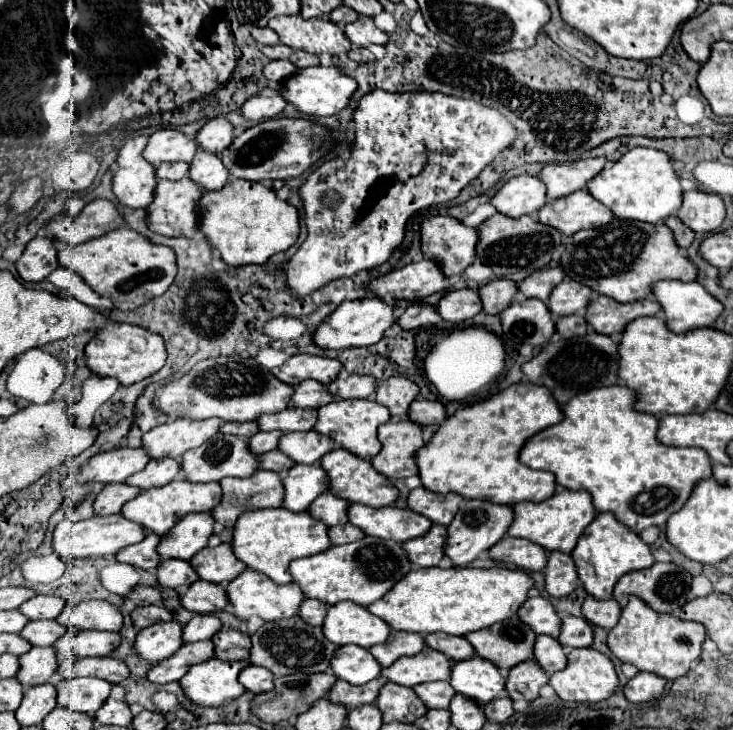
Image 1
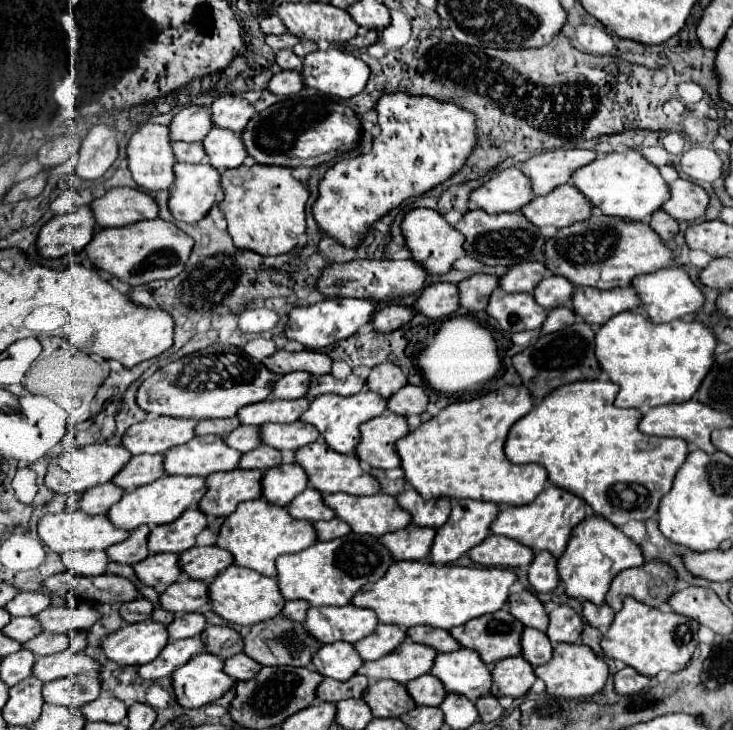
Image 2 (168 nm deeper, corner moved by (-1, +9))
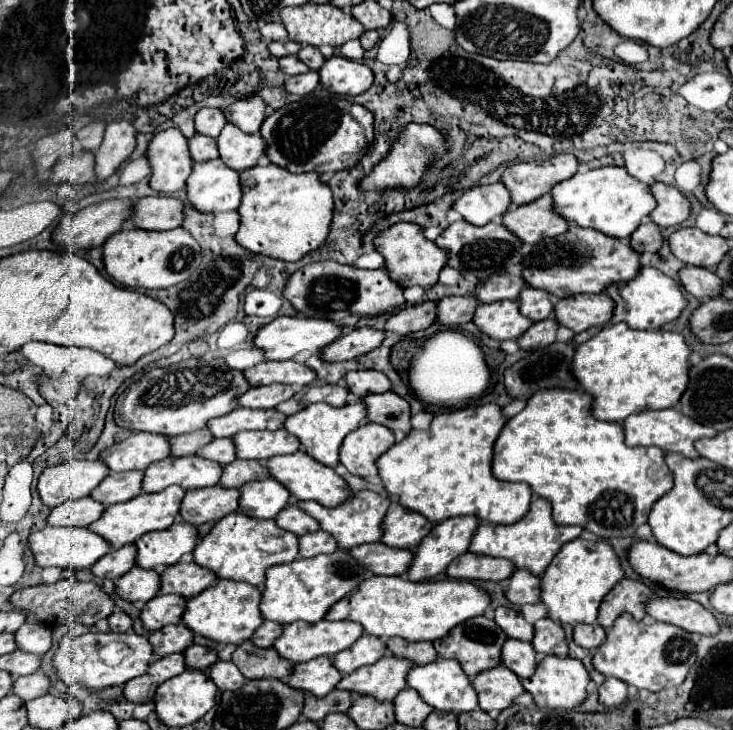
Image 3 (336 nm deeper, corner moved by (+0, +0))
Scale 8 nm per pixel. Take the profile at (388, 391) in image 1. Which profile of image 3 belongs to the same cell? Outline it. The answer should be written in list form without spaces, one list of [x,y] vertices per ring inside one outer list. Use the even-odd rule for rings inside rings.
[[[361,369],[361,371],[347,373],[345,383],[347,383],[347,389],[357,397],[365,397],[369,393],[385,393],[391,389],[387,375],[373,371],[373,369]]]

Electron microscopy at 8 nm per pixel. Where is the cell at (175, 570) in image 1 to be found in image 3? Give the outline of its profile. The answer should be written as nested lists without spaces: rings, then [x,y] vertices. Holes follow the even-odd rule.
[[[141,567],[129,569],[123,577],[115,581],[115,593],[125,601],[141,601],[147,603],[153,599],[159,591],[159,573],[157,571],[145,571]]]

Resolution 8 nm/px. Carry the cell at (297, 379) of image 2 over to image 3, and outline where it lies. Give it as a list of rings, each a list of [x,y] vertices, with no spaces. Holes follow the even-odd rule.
[[[263,385],[263,387],[251,387],[247,393],[239,397],[241,407],[249,409],[273,409],[277,403],[287,401],[295,395],[295,389],[291,385]]]

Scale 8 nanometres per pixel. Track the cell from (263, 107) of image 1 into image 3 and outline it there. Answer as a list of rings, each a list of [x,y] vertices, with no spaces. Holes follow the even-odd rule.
[[[309,71],[309,73],[303,73],[303,75],[293,75],[285,81],[285,89],[289,93],[295,93],[295,95],[307,95],[317,85],[319,85],[319,73],[317,71]]]

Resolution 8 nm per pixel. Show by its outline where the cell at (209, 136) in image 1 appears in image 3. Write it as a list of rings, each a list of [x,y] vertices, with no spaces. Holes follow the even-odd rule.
[[[249,95],[229,105],[225,109],[225,115],[229,123],[241,127],[245,133],[257,133],[269,111],[267,111],[267,103],[259,95]]]

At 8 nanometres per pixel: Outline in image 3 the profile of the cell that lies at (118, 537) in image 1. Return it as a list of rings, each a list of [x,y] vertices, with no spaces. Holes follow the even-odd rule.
[[[45,527],[29,535],[29,549],[37,567],[61,567],[61,569],[89,569],[99,557],[103,557],[111,547],[105,539],[91,533],[89,529],[73,527]]]

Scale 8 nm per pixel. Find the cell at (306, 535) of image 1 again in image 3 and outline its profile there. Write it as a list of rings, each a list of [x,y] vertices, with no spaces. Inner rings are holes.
[[[235,511],[217,521],[215,527],[195,545],[193,561],[199,567],[211,569],[217,579],[245,581],[249,585],[263,587],[267,567],[291,563],[293,559],[297,559],[297,541],[297,535],[279,529],[273,519],[253,519]]]

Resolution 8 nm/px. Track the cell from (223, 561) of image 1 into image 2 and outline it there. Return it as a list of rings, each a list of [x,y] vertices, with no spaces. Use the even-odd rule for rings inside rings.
[[[194,546],[180,554],[180,568],[194,580],[212,582],[230,564],[234,558],[218,546]]]

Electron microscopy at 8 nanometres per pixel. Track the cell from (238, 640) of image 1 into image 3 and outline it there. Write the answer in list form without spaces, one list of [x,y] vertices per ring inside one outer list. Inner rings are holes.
[[[201,645],[187,647],[183,651],[183,655],[185,655],[185,665],[189,669],[209,669],[217,661],[217,653],[207,647],[201,647]]]

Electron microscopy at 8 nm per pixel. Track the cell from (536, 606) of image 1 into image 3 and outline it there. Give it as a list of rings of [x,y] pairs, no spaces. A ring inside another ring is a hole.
[[[497,607],[495,609],[495,621],[501,627],[501,631],[519,641],[531,641],[533,639],[533,625],[529,625],[521,613],[513,611],[511,607]]]

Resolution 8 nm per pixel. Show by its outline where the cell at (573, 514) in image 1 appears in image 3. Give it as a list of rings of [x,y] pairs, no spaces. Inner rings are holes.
[[[541,497],[535,499],[527,511],[527,515],[513,523],[513,525],[479,525],[477,533],[473,535],[473,541],[469,545],[469,551],[475,555],[489,555],[489,557],[503,557],[515,565],[515,569],[527,569],[533,575],[541,575],[551,559],[559,553],[561,545],[577,539],[581,535],[581,527],[571,525],[557,525],[551,519],[551,505],[549,501],[543,501]]]

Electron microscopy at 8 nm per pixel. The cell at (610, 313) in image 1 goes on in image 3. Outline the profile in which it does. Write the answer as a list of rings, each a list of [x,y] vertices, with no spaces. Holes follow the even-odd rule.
[[[573,295],[559,299],[553,307],[559,325],[569,327],[573,333],[581,333],[593,325],[605,325],[613,315],[613,301],[605,295]]]

